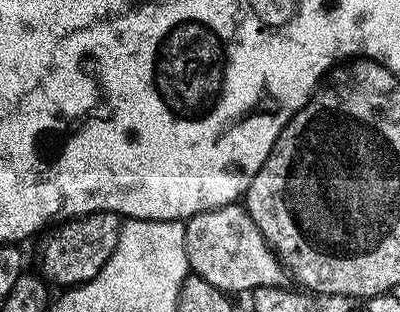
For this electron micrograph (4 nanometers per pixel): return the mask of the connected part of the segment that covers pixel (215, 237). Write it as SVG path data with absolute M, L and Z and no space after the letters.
M240 204L205 212L187 221L185 248L191 271L229 296L247 295L263 286L284 286L288 278L259 227Z

